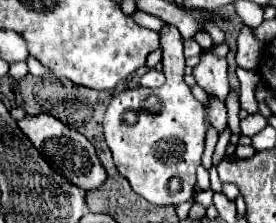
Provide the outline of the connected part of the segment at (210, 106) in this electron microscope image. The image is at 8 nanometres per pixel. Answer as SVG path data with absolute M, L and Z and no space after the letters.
M208 95L206 113L208 113L208 119L210 119L212 127L216 127L218 131L222 131L226 127L226 107L224 107L224 103L220 99Z

